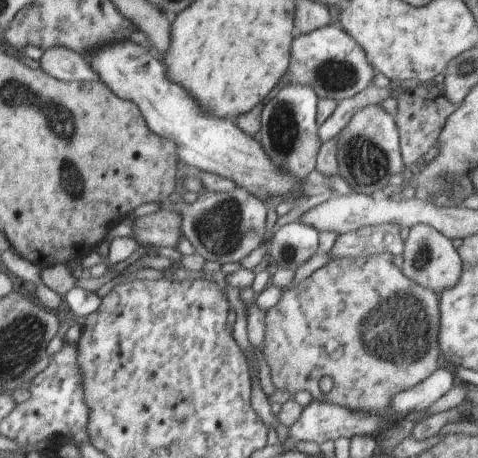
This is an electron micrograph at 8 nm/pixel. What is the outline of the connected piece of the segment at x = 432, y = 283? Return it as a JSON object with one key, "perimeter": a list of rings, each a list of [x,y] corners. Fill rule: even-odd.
{"perimeter":[[[416,224],[409,228],[405,246],[402,252],[403,270],[411,282],[417,282],[419,286],[427,286],[427,290],[435,290],[435,294],[441,294],[443,290],[451,290],[461,280],[462,258],[457,254],[455,246],[449,238],[445,238],[442,231],[437,232],[434,226]]]}

